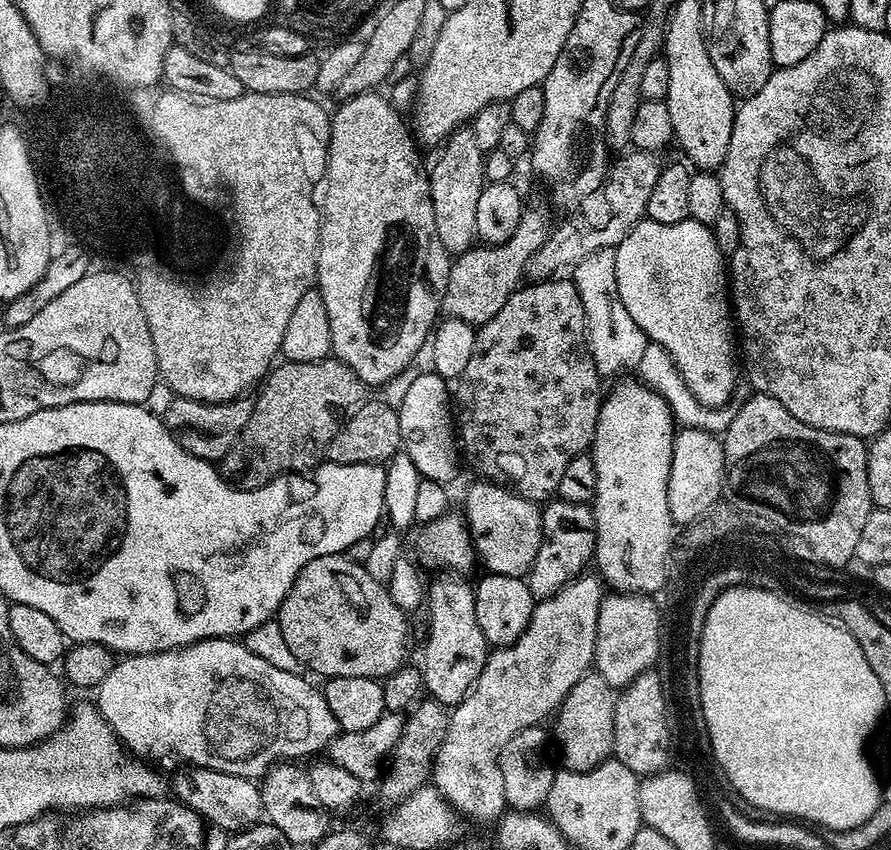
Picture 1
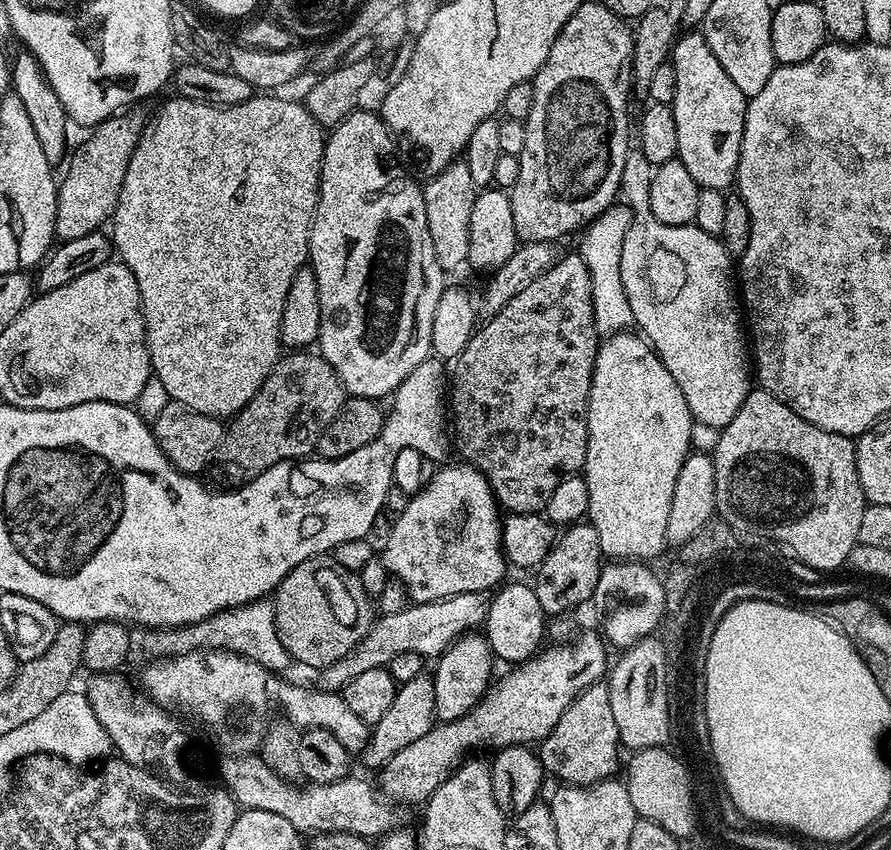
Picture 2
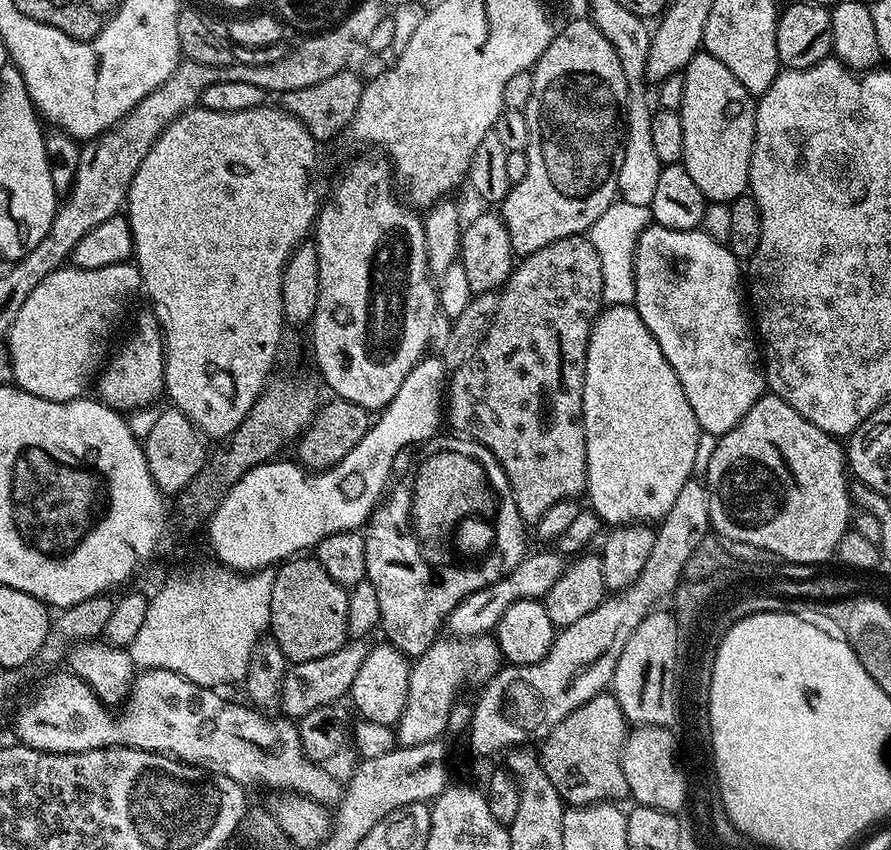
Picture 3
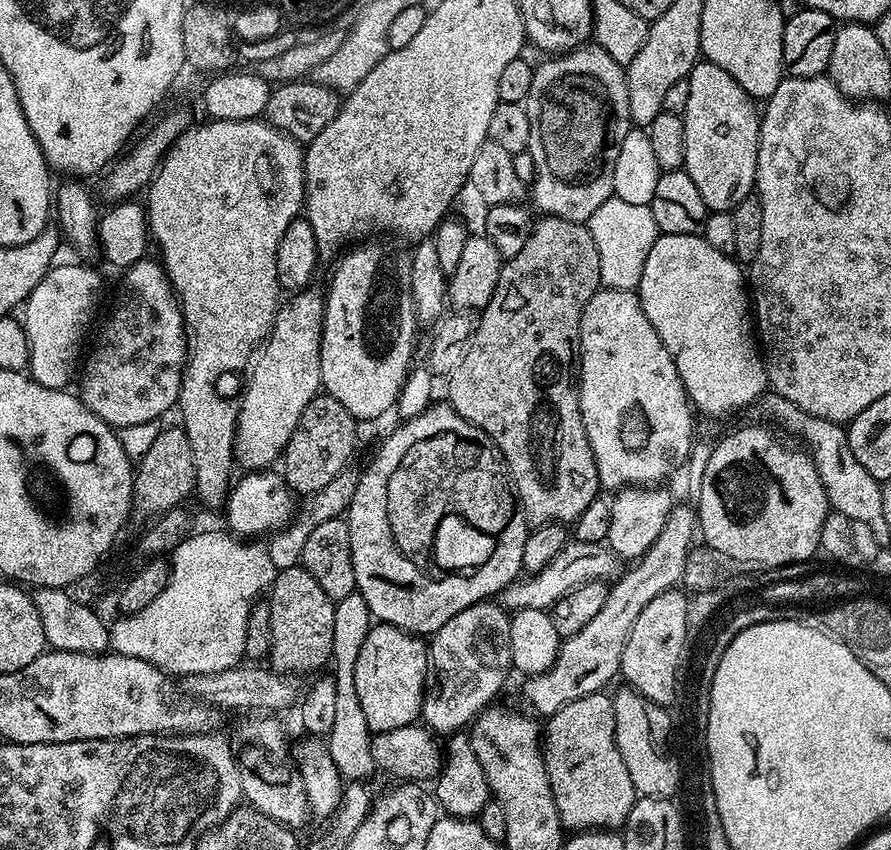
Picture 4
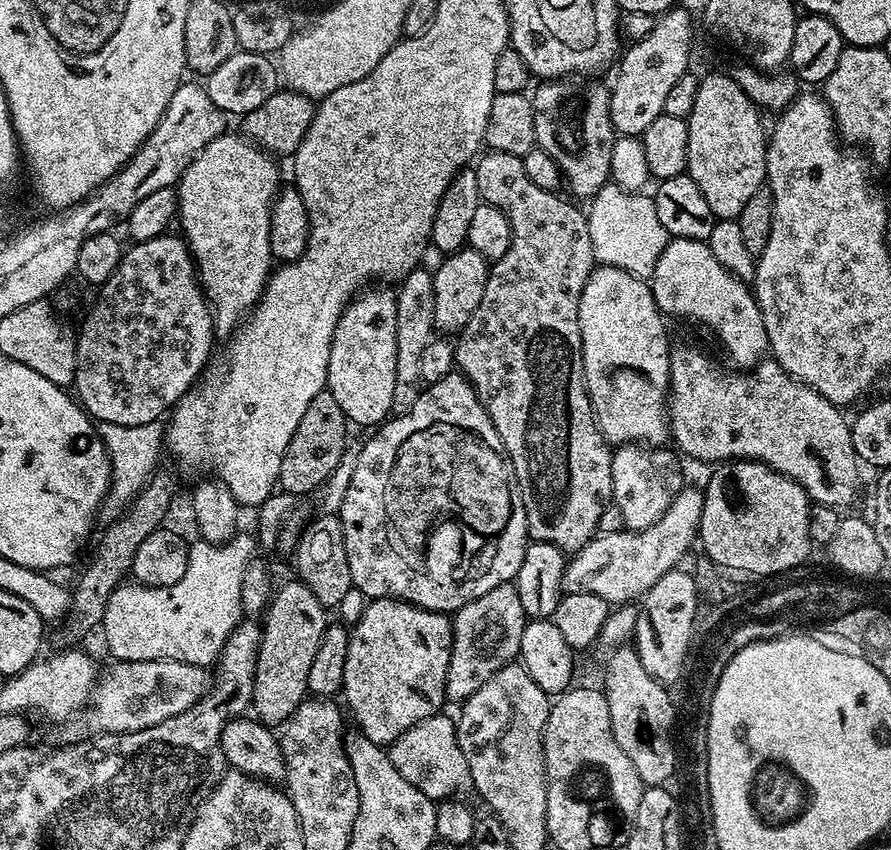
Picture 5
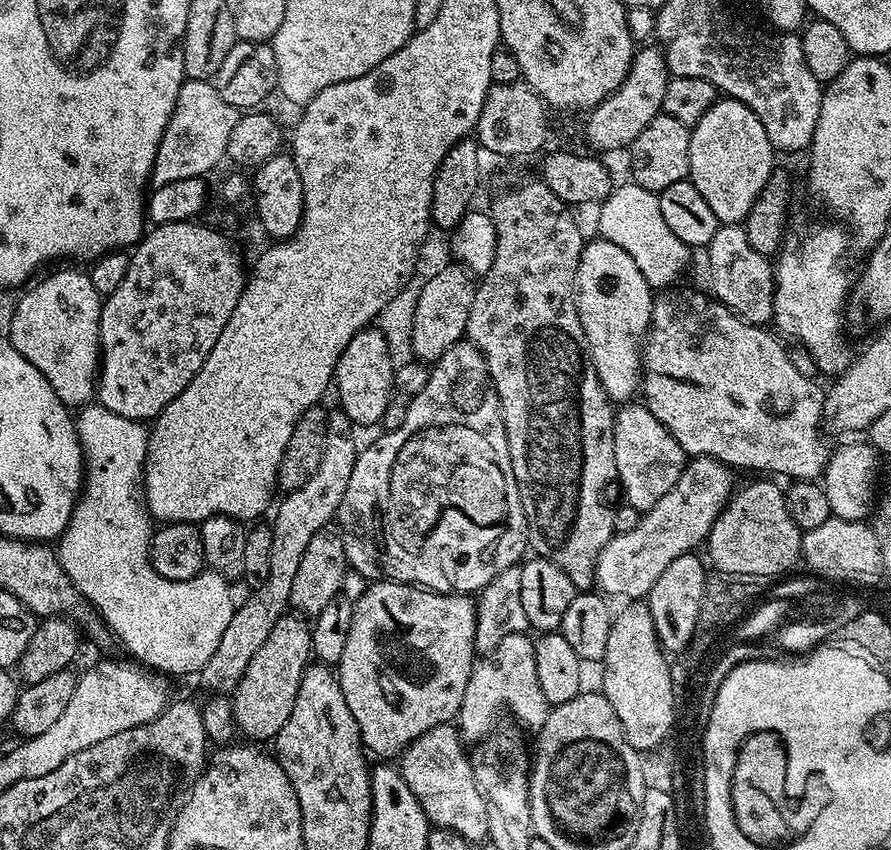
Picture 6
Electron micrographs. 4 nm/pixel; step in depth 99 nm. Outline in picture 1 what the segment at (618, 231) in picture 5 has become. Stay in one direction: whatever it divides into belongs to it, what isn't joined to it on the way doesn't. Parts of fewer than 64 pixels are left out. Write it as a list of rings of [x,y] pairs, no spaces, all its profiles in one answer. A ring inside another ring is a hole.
[[[602,248],[582,258],[582,262],[575,264],[571,269],[572,273],[570,272],[570,279],[582,298],[584,321],[588,331],[588,349],[594,358],[594,366],[604,378],[616,375],[619,377],[635,370],[638,362],[642,362],[642,354],[650,343],[638,322],[630,318],[626,306],[622,306],[622,298],[618,298],[618,278],[614,274],[615,261],[615,248]]]

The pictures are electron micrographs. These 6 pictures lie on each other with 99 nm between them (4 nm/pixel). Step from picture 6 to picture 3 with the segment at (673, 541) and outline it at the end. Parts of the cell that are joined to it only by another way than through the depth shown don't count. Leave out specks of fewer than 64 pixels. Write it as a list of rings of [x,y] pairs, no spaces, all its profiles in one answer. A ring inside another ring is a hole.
[[[549,550],[549,552],[529,551],[524,560],[518,562],[518,566],[514,566],[514,570],[510,570],[510,574],[506,574],[502,578],[498,578],[498,582],[490,582],[490,586],[477,592],[471,592],[466,598],[462,598],[458,602],[458,606],[454,606],[452,612],[449,613],[446,619],[446,628],[449,628],[452,631],[449,633],[456,638],[484,636],[491,633],[502,618],[502,614],[506,614],[506,610],[514,602],[519,600],[543,601],[550,586],[554,586],[554,582],[558,582],[558,578],[562,578],[565,563],[565,557],[555,550]]]

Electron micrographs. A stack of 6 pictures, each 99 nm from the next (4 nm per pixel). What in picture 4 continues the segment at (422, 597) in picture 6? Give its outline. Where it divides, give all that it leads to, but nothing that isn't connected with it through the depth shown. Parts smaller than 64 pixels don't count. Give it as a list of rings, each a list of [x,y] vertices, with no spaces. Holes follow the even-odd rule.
[[[373,623],[372,629],[366,634],[366,642],[362,642],[362,651],[358,653],[358,662],[354,666],[354,686],[358,686],[358,699],[362,701],[362,711],[373,733],[398,730],[398,726],[417,723],[426,695],[424,679],[427,681],[429,676],[430,648],[421,637],[389,624]]]

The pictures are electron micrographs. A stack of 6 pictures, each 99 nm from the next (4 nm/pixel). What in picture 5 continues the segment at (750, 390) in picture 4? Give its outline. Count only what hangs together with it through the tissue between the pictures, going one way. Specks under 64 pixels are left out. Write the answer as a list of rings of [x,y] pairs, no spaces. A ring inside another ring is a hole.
[[[669,239],[667,246],[662,250],[658,262],[654,266],[654,274],[650,278],[654,302],[660,307],[665,317],[677,316],[680,320],[689,320],[692,324],[701,324],[709,328],[720,339],[724,352],[733,360],[735,367],[740,370],[751,370],[760,363],[768,352],[766,326],[762,322],[762,310],[758,306],[753,289],[743,280],[739,280],[714,254],[708,249],[707,243],[702,240]]]

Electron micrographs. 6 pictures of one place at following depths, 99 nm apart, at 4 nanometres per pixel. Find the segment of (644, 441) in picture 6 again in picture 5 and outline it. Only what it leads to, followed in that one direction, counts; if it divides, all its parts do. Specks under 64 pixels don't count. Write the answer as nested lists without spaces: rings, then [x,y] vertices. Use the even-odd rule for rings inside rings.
[[[639,442],[619,445],[613,451],[611,503],[616,504],[618,510],[622,510],[625,529],[641,532],[650,526],[654,526],[654,522],[658,522],[658,518],[662,518],[662,514],[666,514],[670,502],[674,502],[674,498],[686,486],[684,472],[680,469],[679,459],[681,460],[681,457],[671,447],[645,446]]]

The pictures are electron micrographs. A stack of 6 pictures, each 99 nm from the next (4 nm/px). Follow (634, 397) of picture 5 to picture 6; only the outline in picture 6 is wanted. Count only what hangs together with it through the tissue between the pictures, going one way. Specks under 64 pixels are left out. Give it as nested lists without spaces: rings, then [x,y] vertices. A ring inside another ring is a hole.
[[[595,239],[585,243],[578,262],[576,312],[582,322],[588,357],[609,400],[628,402],[642,384],[642,338],[647,336],[652,323],[654,290],[622,246]]]

